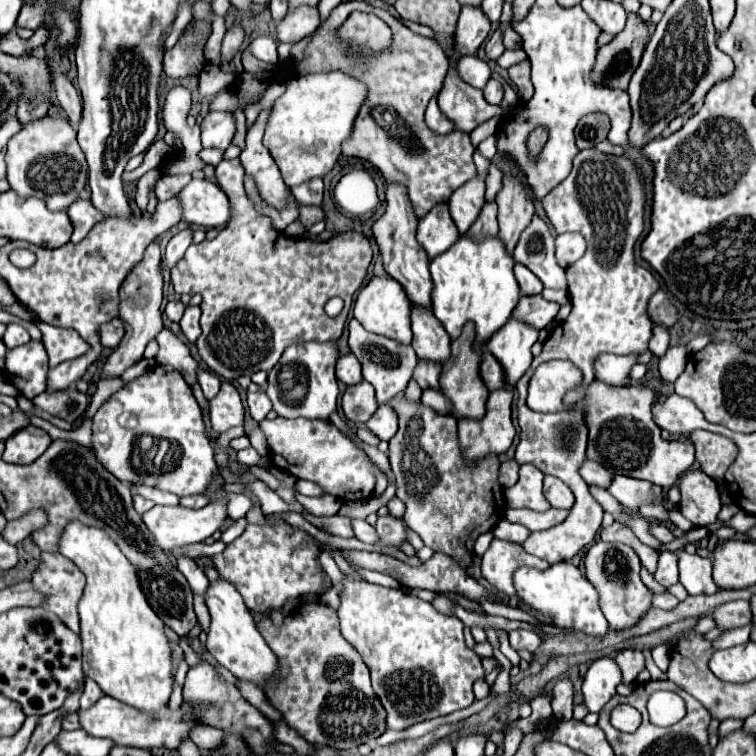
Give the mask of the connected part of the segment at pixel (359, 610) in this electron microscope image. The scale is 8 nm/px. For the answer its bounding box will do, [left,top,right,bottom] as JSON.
[340,575,484,729]

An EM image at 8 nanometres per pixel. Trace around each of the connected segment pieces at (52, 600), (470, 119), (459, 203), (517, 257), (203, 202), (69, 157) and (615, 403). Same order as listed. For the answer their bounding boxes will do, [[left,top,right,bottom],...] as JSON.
[[32,551,86,633],[438,49,502,133],[448,151,490,235],[514,215,566,289],[176,179,232,227],[6,117,88,211],[577,381,694,489]]

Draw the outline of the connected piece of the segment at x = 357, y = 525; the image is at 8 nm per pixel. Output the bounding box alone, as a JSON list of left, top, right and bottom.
[352,519,378,545]

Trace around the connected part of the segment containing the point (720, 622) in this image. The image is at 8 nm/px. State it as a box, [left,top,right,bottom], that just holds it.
[712,601,750,629]

